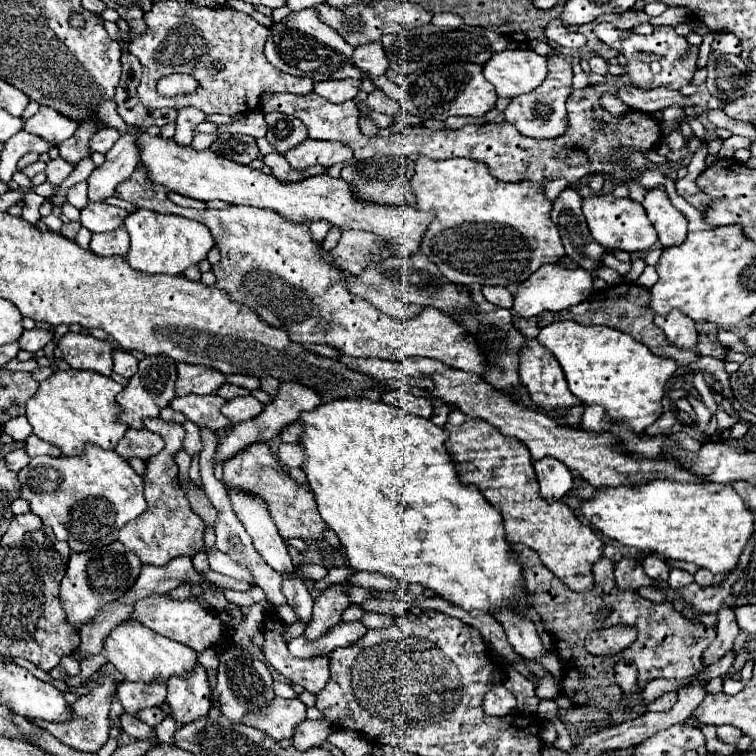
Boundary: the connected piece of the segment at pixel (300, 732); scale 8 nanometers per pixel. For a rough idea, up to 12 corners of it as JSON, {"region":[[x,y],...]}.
{"region":[[306,720],[298,726],[296,750],[320,748],[334,732],[328,720]]}

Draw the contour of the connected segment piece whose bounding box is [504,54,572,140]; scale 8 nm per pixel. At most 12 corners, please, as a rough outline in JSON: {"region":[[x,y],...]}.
{"region":[[548,56],[538,90],[504,110],[522,136],[550,140],[568,128],[572,64]]}

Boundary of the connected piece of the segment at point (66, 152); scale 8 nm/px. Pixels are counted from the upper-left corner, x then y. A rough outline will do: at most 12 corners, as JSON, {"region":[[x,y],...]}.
{"region":[[78,126],[72,138],[58,146],[60,156],[78,164],[90,156],[86,140],[98,126]]}

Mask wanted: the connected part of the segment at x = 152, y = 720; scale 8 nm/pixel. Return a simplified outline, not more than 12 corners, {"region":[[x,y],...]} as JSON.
{"region":[[145,708],[136,717],[154,727],[166,716],[160,708]]}

